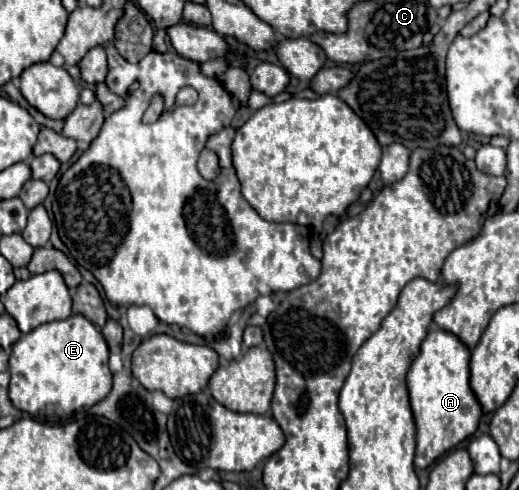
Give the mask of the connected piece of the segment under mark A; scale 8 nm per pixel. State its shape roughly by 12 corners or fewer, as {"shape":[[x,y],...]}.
{"shape":[[432,330],[406,384],[416,468],[478,428],[470,348]]}

